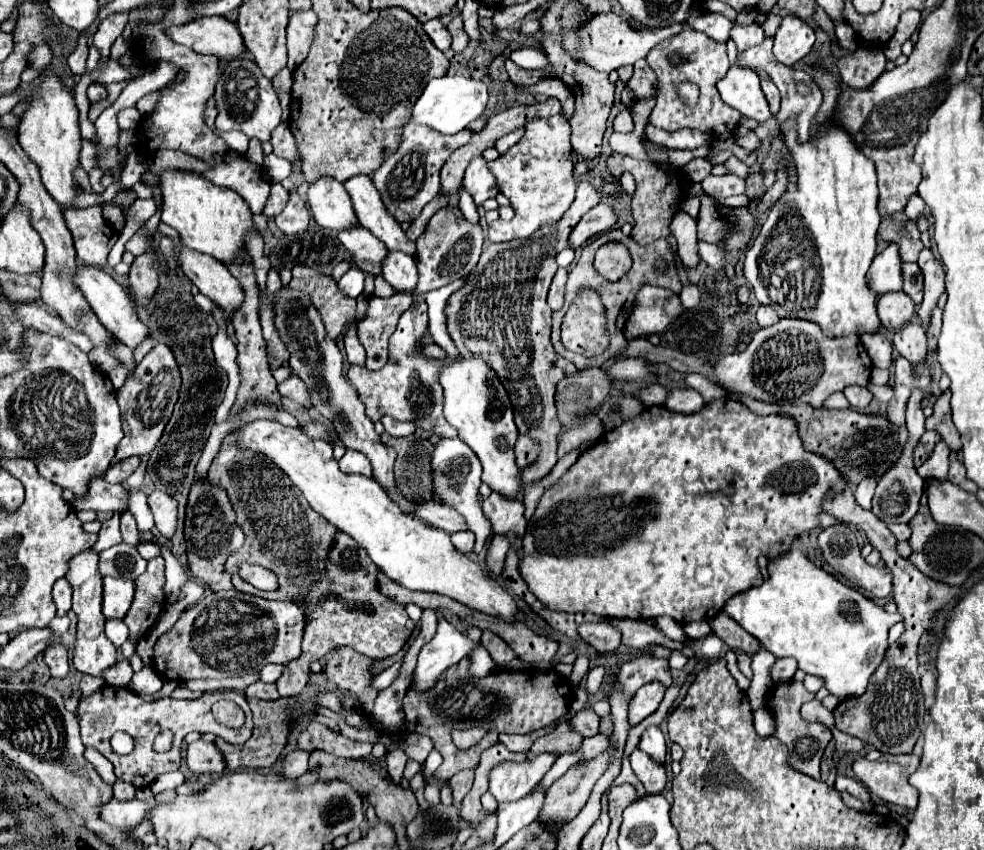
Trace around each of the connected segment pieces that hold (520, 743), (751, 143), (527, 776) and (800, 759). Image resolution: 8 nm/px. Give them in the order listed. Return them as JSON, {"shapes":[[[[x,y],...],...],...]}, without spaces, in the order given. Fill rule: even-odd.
{"shapes":[[[[568,711],[564,716],[560,717],[553,723],[551,723],[549,726],[539,729],[537,731],[534,731],[532,733],[526,734],[526,735],[515,735],[515,734],[500,734],[499,740],[510,749],[513,753],[517,752],[524,752],[529,751],[530,747],[542,735],[551,733],[555,727],[561,723],[564,719],[569,721],[572,717],[575,716],[575,712]]],[[[749,131],[746,136],[736,140],[737,144],[747,151],[754,151],[761,145],[761,140],[753,131]]],[[[540,753],[534,759],[526,759],[520,763],[502,761],[500,765],[492,767],[488,775],[492,795],[498,801],[516,801],[528,795],[554,765],[556,757],[556,753]]],[[[796,679],[780,681],[780,683],[774,683],[774,687],[770,687],[768,697],[766,697],[766,707],[774,715],[774,721],[776,721],[774,737],[780,739],[788,747],[788,753],[790,753],[788,765],[792,765],[796,771],[800,771],[812,779],[820,779],[820,761],[822,761],[824,749],[828,747],[828,743],[832,739],[832,731],[822,723],[808,723],[800,717],[800,705],[814,697],[816,695],[806,691],[802,681],[796,681]]]]}

